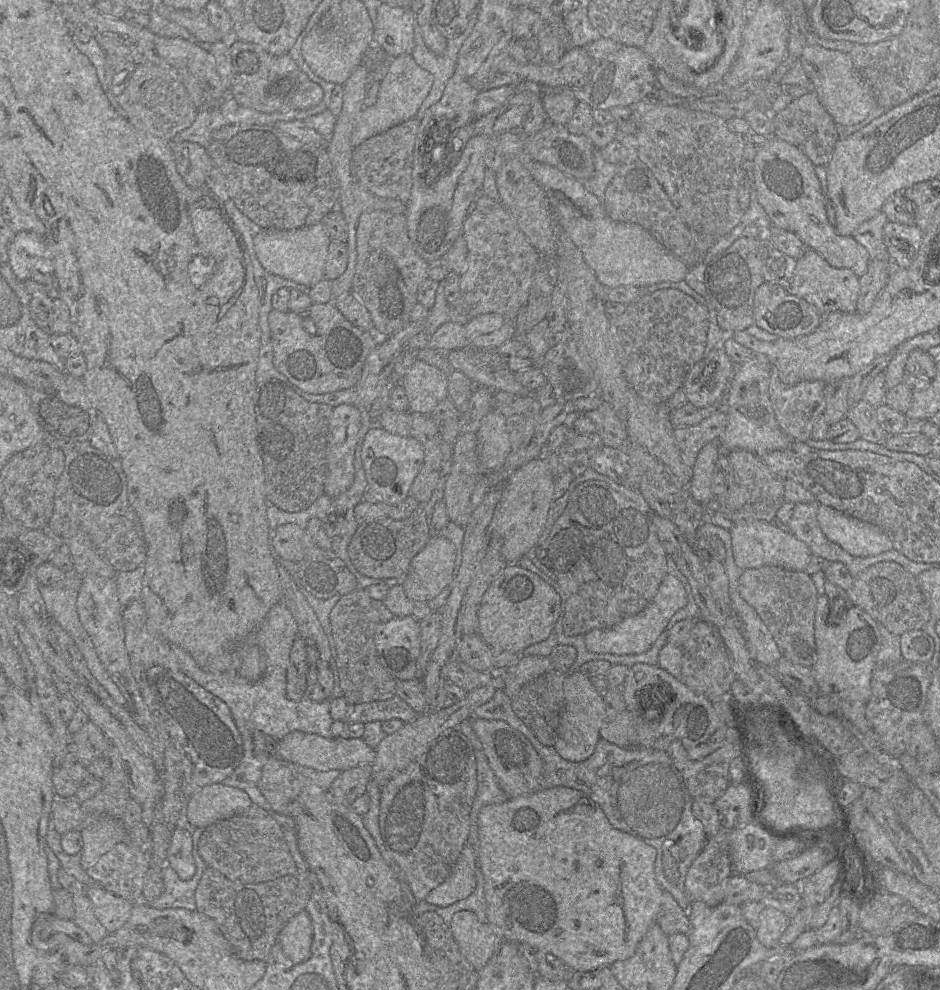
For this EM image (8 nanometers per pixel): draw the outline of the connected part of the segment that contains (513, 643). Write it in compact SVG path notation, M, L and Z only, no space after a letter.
M509 564L486 590L478 610L478 634L491 648L502 648L520 654L528 646L541 642L554 630L561 607L555 589L537 574L517 564Z

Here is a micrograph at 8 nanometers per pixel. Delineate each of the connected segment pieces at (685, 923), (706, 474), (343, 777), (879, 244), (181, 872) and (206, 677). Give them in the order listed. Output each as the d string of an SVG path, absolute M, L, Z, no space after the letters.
M667 891L662 892L660 912L656 923L667 936L675 933L688 935L691 930L688 911L682 909Z
M719 439L706 443L700 450L695 464L691 467L692 477L688 490L694 500L700 504L712 499L711 481L716 470L715 462L722 453Z
M360 765L341 771L329 791L338 802L349 806L358 796L366 793L372 775L371 765Z
M880 211L866 220L853 234L854 239L866 248L871 260L890 260L883 232L887 222L887 216Z
M175 828L167 850L165 866L173 868L182 880L192 879L196 873L193 850L194 844L190 832L185 829Z
M279 601L270 609L255 634L256 645L266 655L266 671L259 680L254 682L247 681L238 675L237 663L234 661L231 669L219 673L201 667L181 647L173 645L173 653L182 672L208 692L223 700L229 706L237 723L244 724L252 733L262 733L275 744L293 731L332 738L331 726L334 720L330 715L330 701L314 702L308 697L294 701L287 695L287 668L290 650L298 636L298 626L293 615L286 605Z

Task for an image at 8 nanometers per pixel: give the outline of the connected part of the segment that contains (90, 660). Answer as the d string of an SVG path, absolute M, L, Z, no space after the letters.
M66 573L67 576L60 582L50 586L40 586L40 592L42 599L45 604L45 608L49 614L52 621L59 624L73 639L76 647L81 653L85 664L90 671L91 675L96 679L96 681L107 691L110 697L120 705L127 705L120 688L110 676L108 671L105 669L101 661L99 660L95 648L89 636L86 635L77 613L76 600L81 585L82 576L76 573Z

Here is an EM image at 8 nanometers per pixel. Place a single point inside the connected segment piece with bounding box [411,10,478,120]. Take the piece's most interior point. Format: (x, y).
(442, 67)

